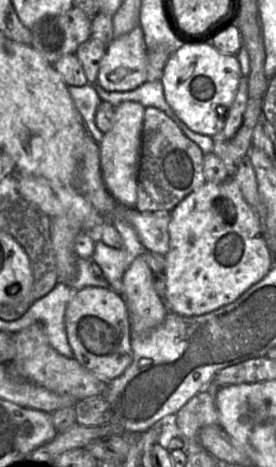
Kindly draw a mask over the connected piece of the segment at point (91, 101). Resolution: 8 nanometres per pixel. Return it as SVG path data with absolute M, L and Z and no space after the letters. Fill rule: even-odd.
M87 83L84 86L68 86L69 94L82 115L86 131L88 131L95 141L100 144L104 134L96 125L96 111L102 101L96 92L93 84Z

